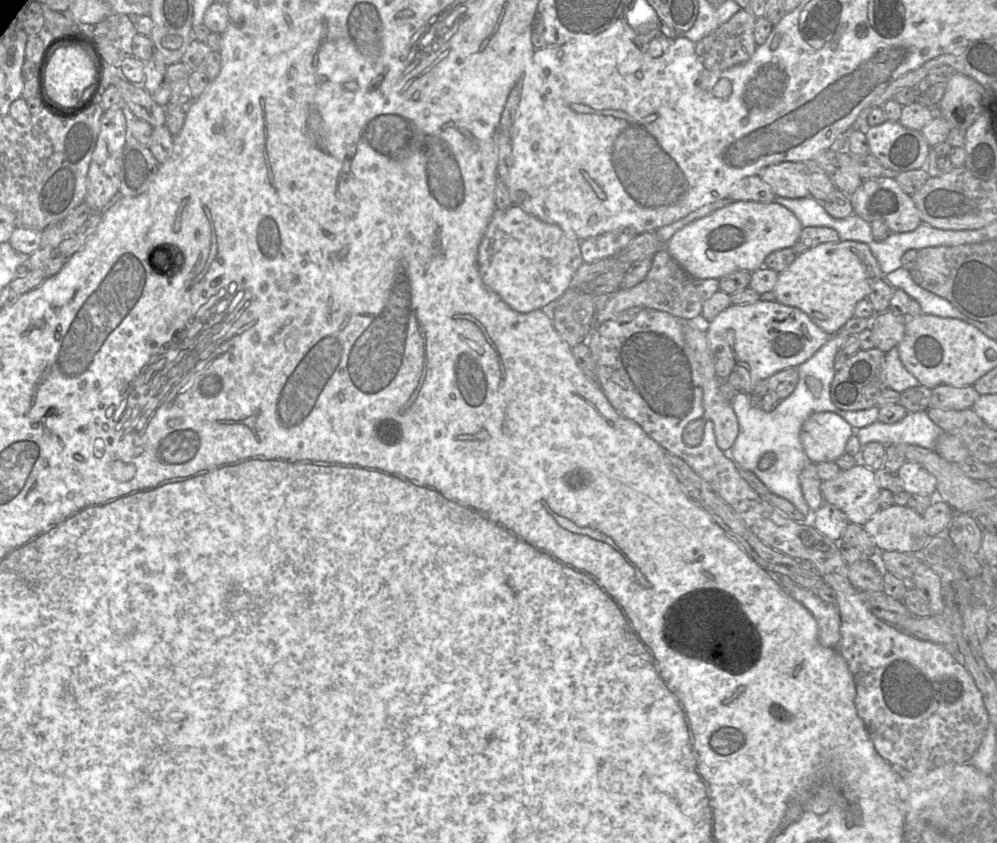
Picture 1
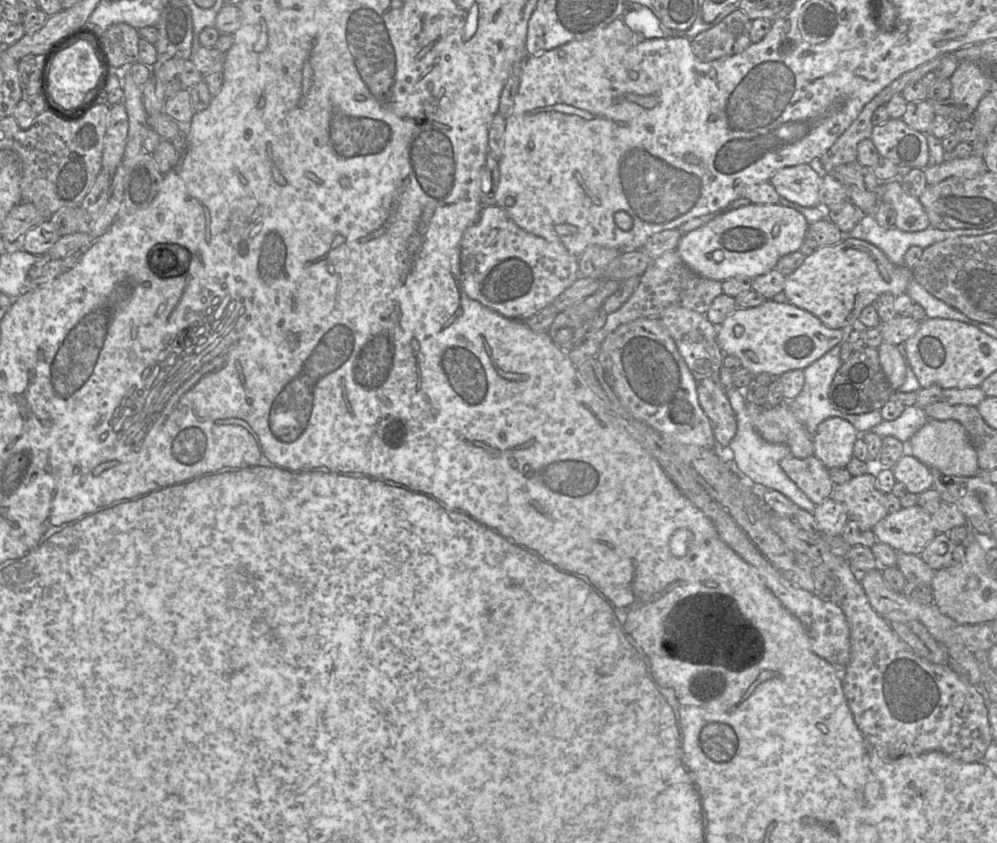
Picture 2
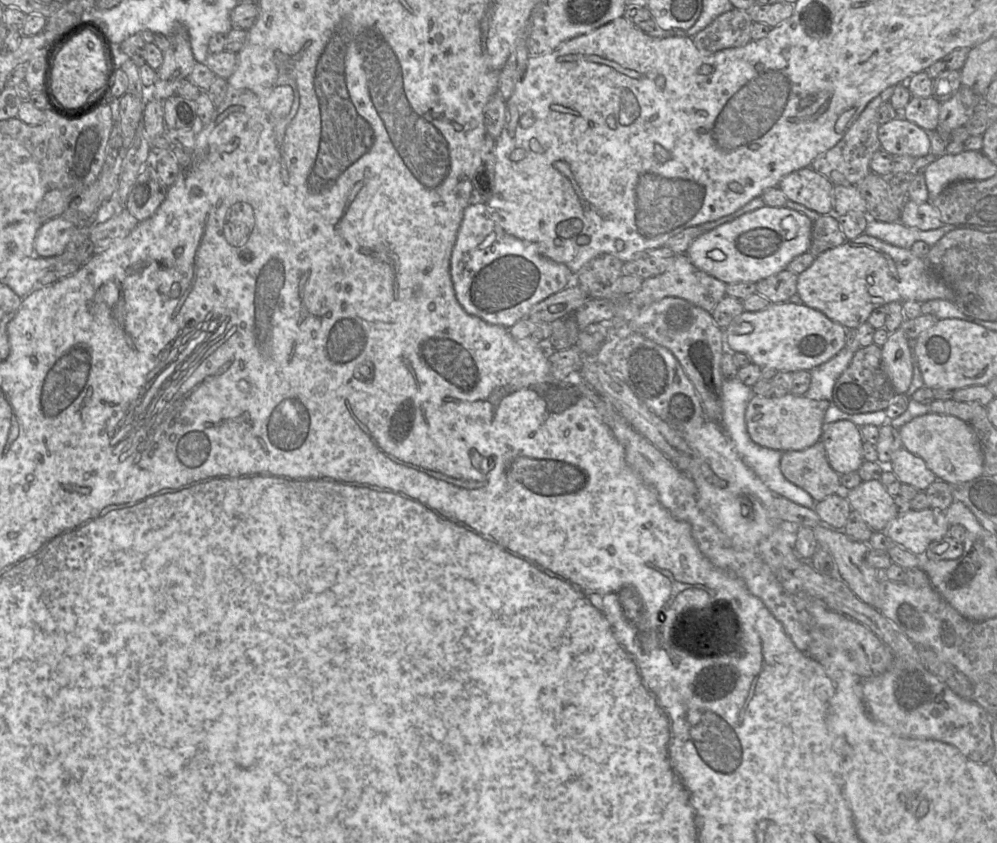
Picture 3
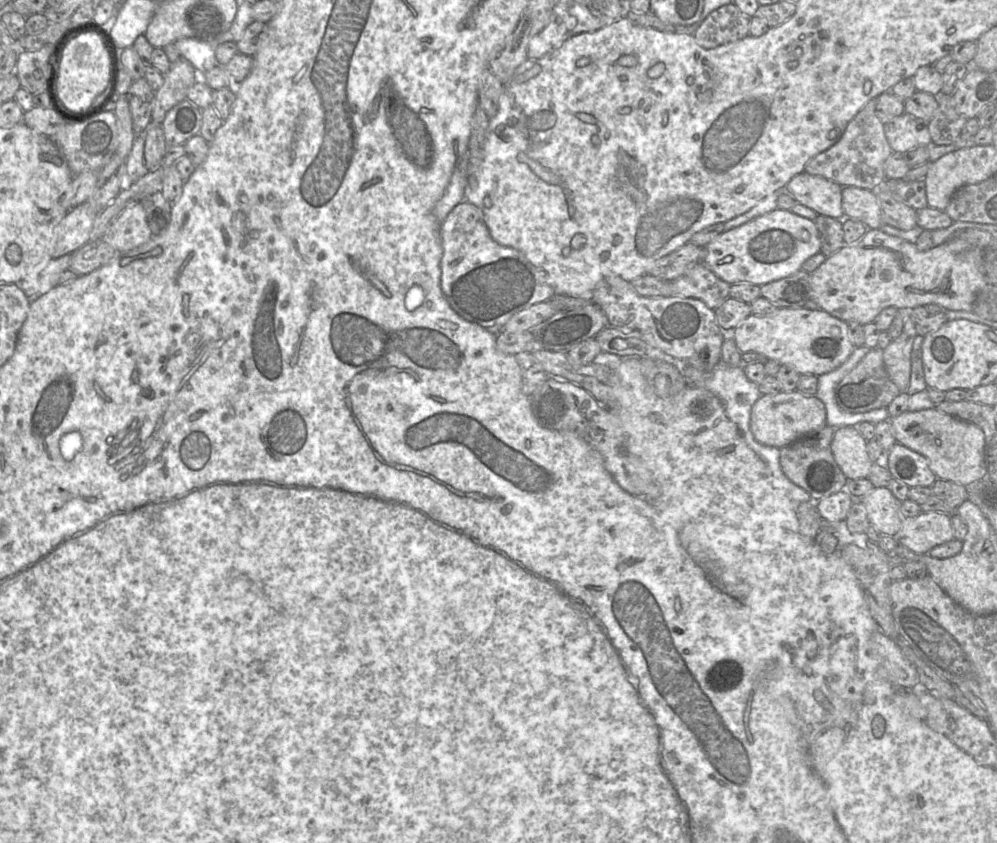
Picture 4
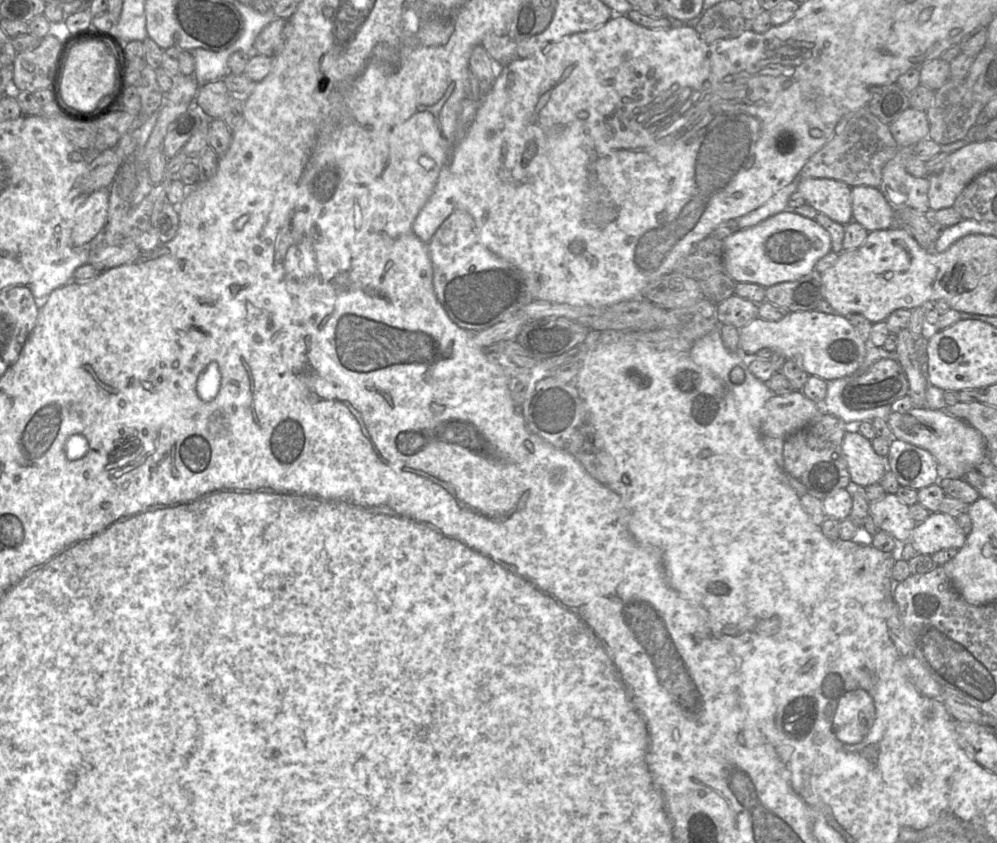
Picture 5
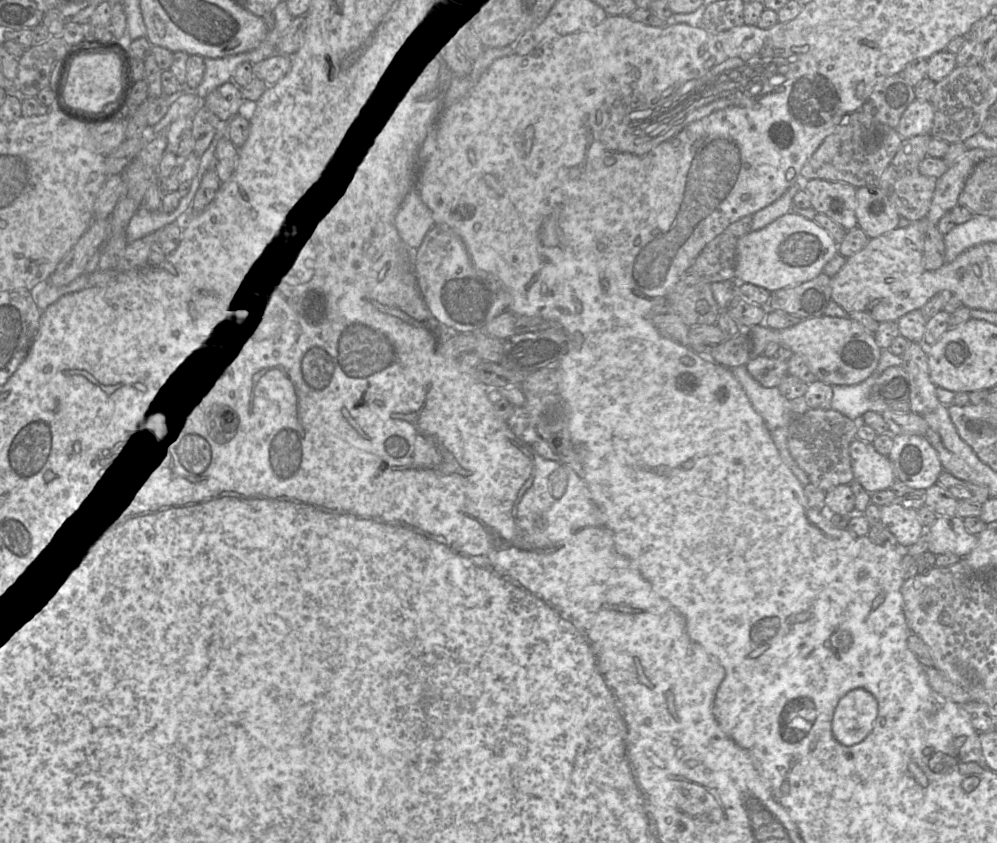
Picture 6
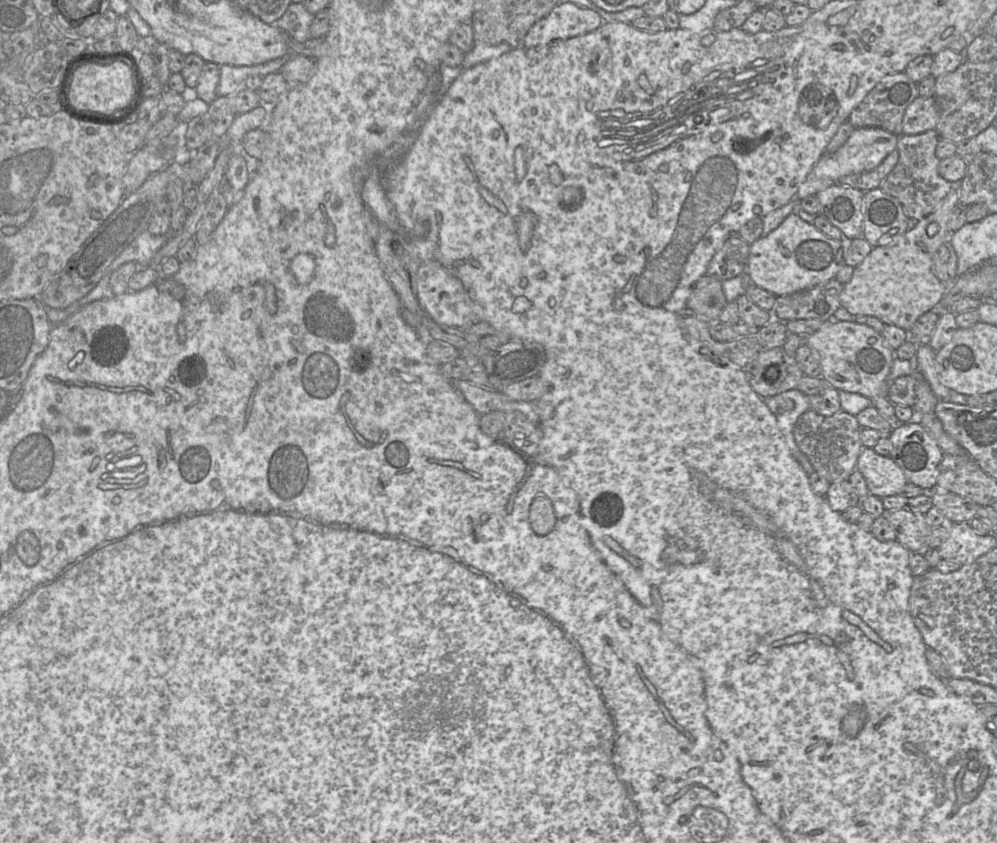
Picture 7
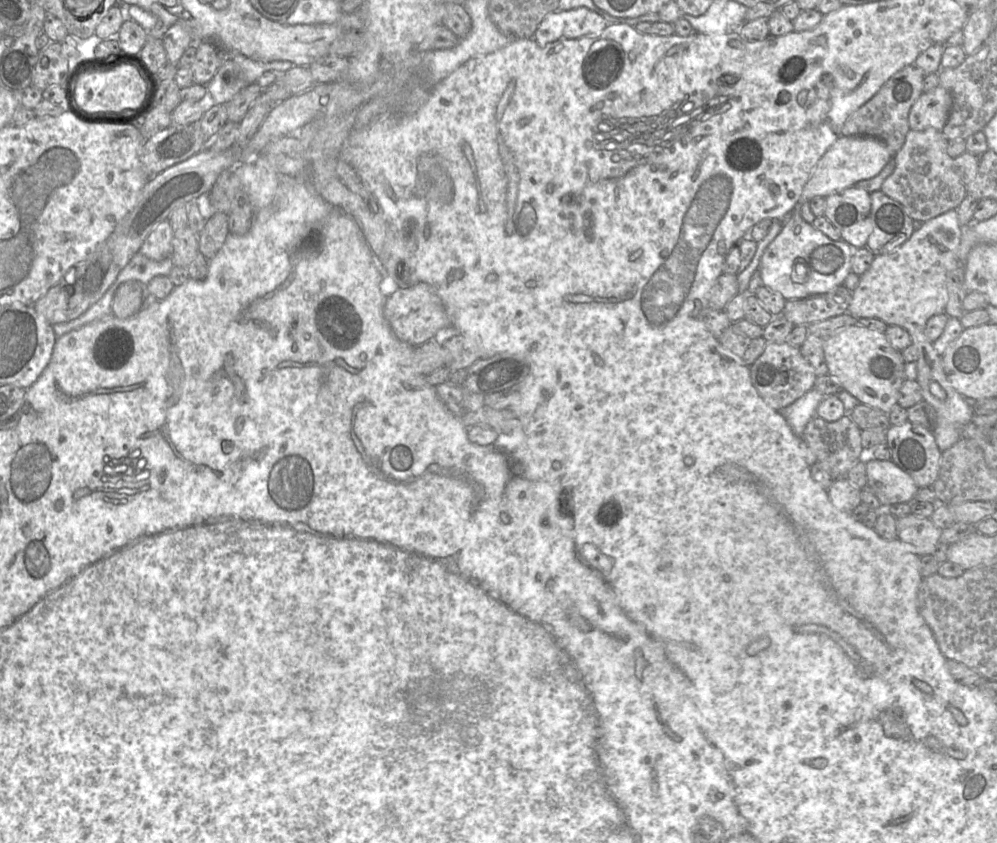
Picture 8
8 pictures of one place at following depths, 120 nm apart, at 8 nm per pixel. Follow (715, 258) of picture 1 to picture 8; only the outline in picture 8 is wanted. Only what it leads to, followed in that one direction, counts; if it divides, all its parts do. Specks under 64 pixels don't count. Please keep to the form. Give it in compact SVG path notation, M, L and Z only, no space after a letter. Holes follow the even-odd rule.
M797 211L791 212L783 222L782 229L776 238L765 249L759 265L762 285L779 293L785 300L803 299L809 296L827 293L842 285L851 272L853 249L857 249L844 240L835 241L806 222Z

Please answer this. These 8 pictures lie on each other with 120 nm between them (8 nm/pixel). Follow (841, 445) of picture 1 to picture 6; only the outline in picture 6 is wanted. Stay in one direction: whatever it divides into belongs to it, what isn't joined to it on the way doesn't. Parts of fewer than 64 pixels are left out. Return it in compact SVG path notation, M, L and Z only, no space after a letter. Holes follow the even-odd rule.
M857 437L849 447L854 480L868 493L889 489L896 478L888 456L883 456L868 443Z

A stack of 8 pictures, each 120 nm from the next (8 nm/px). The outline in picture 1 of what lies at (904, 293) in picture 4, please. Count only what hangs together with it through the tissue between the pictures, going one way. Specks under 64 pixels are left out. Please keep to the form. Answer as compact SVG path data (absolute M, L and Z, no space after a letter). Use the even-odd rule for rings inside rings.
M839 240L821 243L798 254L792 264L778 274L772 292L777 302L799 308L819 328L828 334L835 334L854 317L856 304L867 298L873 283L883 277L867 244Z

